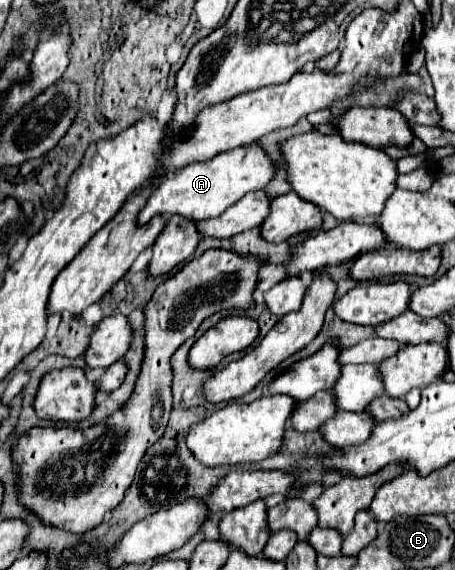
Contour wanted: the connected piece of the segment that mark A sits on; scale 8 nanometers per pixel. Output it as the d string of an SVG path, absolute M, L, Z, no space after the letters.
M259 144L239 146L233 150L221 152L219 156L205 162L191 162L183 166L179 172L159 182L159 186L147 200L137 220L139 224L145 224L155 214L181 214L197 222L219 216L221 212L225 212L225 208L229 208L229 204L237 202L243 194L265 188L275 176L275 172L277 172L275 162Z

